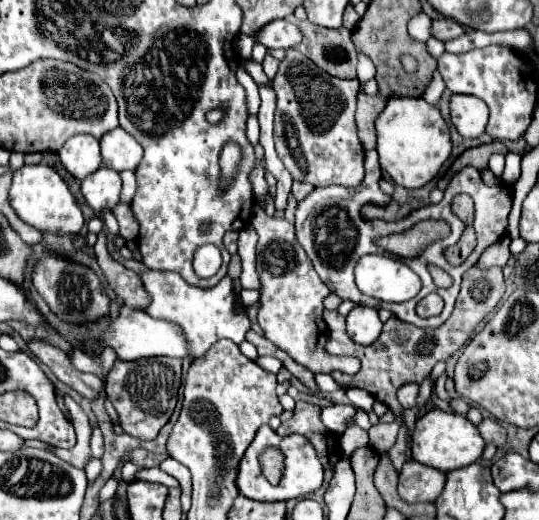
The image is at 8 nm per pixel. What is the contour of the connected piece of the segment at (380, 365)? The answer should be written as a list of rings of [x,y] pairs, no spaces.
[[[473,265],[465,275],[463,275],[463,283],[461,283],[461,293],[457,297],[455,309],[451,313],[451,317],[437,329],[419,329],[415,325],[397,321],[395,317],[391,317],[385,325],[383,331],[379,335],[379,339],[373,345],[355,345],[345,331],[345,317],[339,315],[337,311],[323,311],[323,321],[327,323],[329,329],[329,339],[325,345],[325,351],[329,355],[351,355],[357,357],[361,361],[361,369],[357,375],[335,375],[331,373],[331,377],[339,383],[339,387],[349,389],[349,387],[359,387],[369,391],[371,395],[375,395],[377,401],[385,403],[395,415],[395,421],[390,425],[379,424],[372,426],[368,430],[369,445],[379,451],[385,453],[393,447],[397,433],[403,423],[403,407],[397,401],[397,389],[405,383],[421,383],[431,369],[435,367],[435,363],[449,359],[459,347],[463,347],[463,343],[469,339],[469,335],[473,333],[475,325],[495,309],[495,305],[501,301],[505,293],[505,281],[503,281],[503,273],[501,267],[487,267],[487,269],[479,269],[477,265]]]

